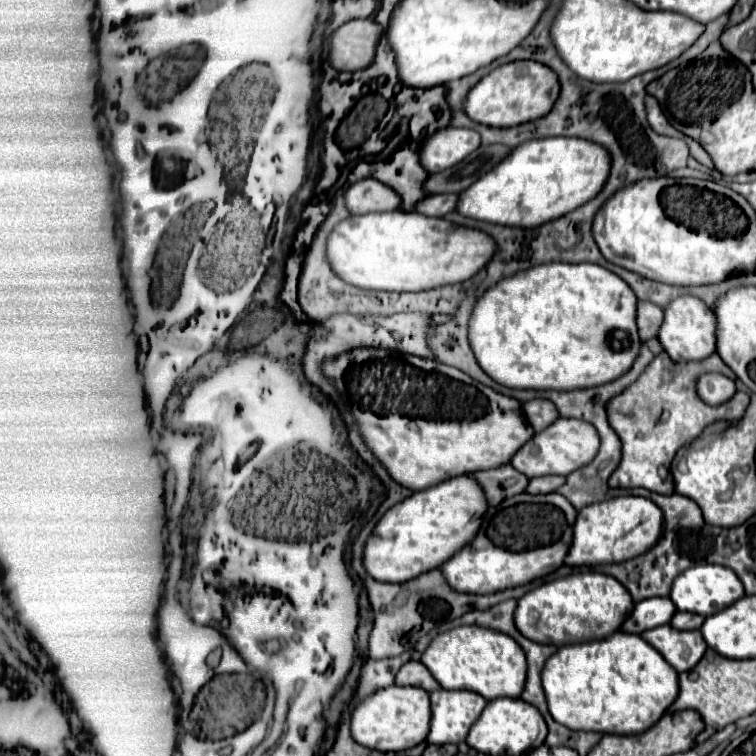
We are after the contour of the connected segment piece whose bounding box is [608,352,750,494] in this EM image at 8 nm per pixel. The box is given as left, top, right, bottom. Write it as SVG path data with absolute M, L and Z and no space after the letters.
M666 352L658 354L646 372L620 396L608 402L610 426L622 440L622 462L610 476L612 488L646 488L658 494L674 492L674 478L670 464L676 452L696 440L702 430L716 420L740 420L750 404L750 396L736 392L736 396L720 406L706 406L696 392L696 378L692 366L680 362L674 364Z

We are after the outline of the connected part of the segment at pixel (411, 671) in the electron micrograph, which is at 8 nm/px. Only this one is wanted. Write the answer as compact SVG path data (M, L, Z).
M414 660L402 666L402 670L396 674L396 684L398 686L418 686L418 688L424 688L426 692L440 690L440 684L434 680L428 668L422 662L414 662Z

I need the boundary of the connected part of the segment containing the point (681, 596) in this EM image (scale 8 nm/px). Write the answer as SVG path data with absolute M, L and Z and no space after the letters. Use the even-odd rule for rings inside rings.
M718 564L692 566L690 570L682 572L674 580L674 586L670 592L670 600L676 604L676 608L680 612L694 612L694 614L702 614L702 616L716 614L718 610L724 610L726 606L734 604L742 596L744 596L744 586L738 580L738 576L730 568L718 566Z

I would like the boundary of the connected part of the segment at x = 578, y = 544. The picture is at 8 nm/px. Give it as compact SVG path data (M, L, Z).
M620 496L590 504L578 512L574 526L574 542L566 556L568 566L598 566L612 562L626 562L650 550L662 536L664 516L652 500L640 496Z

